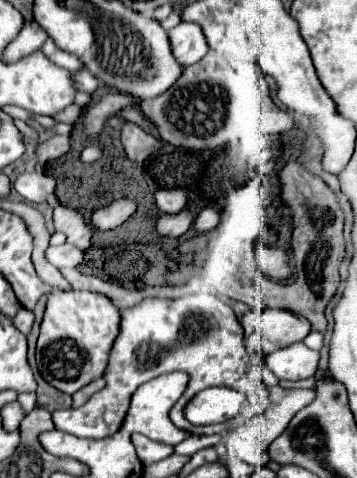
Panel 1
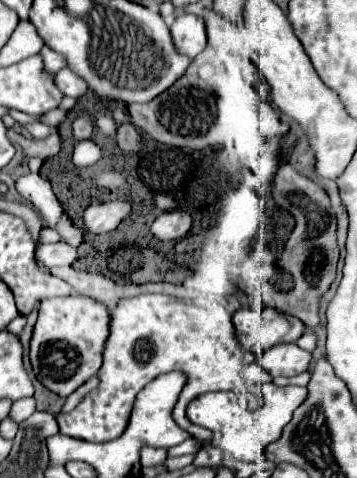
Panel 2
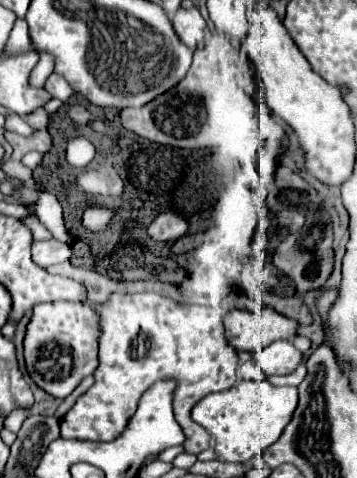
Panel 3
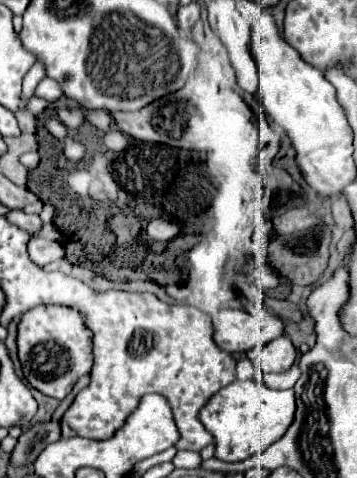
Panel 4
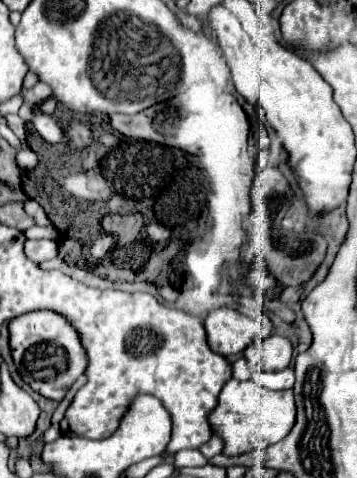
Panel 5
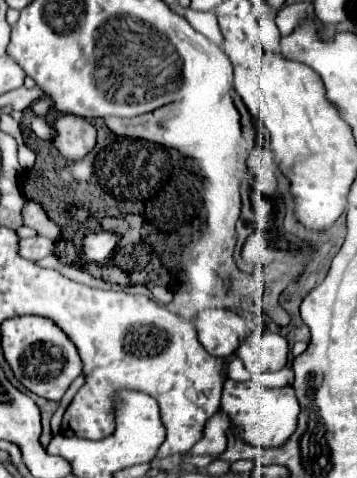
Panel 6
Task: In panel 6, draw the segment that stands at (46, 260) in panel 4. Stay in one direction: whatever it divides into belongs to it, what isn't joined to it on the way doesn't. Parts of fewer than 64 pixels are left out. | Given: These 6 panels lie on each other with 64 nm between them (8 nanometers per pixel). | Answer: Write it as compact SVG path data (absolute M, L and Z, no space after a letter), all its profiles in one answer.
M32 236L32 238L22 238L20 240L20 256L24 256L26 260L40 260L44 256L50 256L52 250L54 250L54 242L44 238L44 236Z

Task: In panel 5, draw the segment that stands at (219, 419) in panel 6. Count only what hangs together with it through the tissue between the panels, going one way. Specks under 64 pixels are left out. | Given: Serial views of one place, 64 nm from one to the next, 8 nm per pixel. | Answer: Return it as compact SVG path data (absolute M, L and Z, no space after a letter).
M212 432L212 438L210 438L206 444L202 444L198 450L200 450L206 458L212 458L212 456L220 454L220 448L222 448L222 440L216 436L216 432Z

